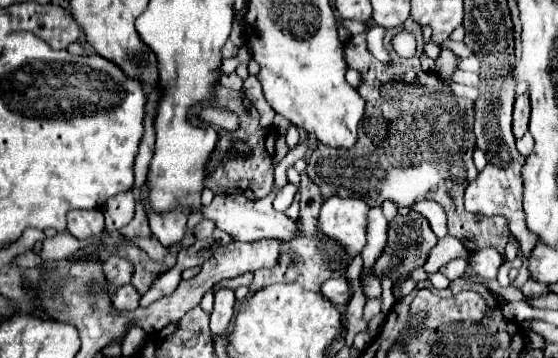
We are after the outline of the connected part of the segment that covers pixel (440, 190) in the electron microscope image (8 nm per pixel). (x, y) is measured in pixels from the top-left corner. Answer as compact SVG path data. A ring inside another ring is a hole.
M369 27L345 43L349 69L359 71L363 77L357 93L365 99L365 117L359 123L357 143L351 149L333 149L321 143L311 155L307 175L317 183L323 199L333 195L357 197L369 207L375 205L375 199L377 203L389 199L397 207L423 199L437 201L447 213L449 235L457 237L469 253L495 247L505 259L505 243L511 235L507 217L485 217L461 209L463 191L479 173L473 163L473 101L455 97L449 87L439 83L437 75L421 69L419 59L393 55L391 63L381 63L367 49L367 31ZM425 123L435 129L435 139L445 151L425 151Z

